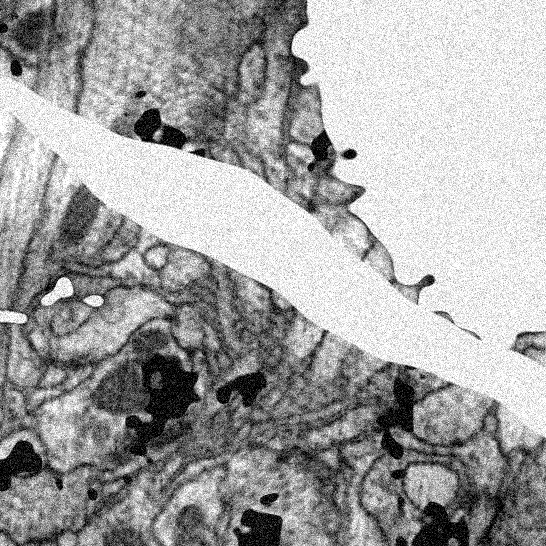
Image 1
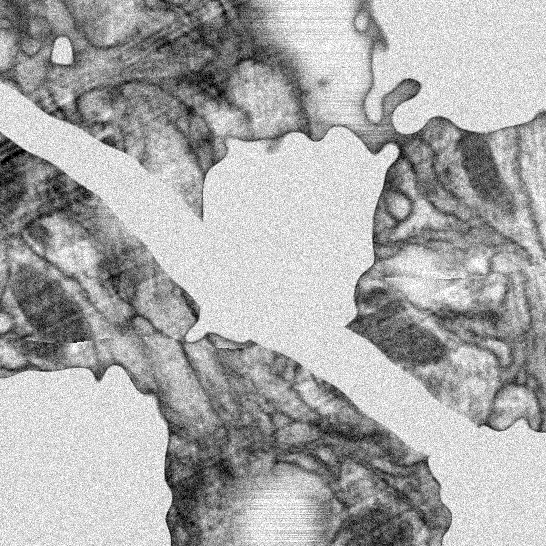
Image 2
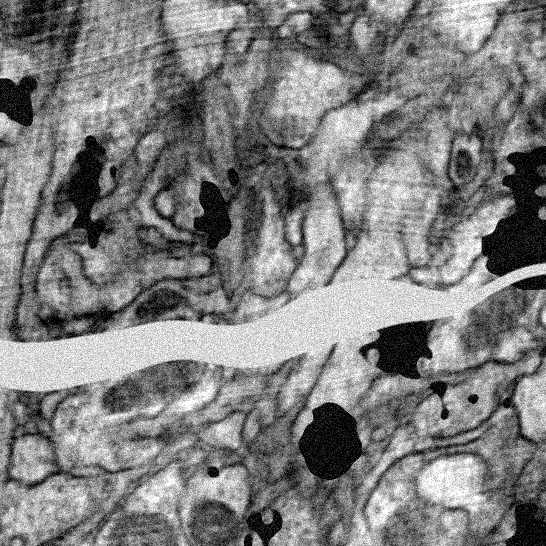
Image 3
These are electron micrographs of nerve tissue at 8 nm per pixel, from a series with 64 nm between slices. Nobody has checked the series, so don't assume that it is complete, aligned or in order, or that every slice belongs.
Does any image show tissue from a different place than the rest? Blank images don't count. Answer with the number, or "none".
none

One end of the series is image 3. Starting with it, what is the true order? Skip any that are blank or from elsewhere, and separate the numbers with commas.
3, 2, 1

